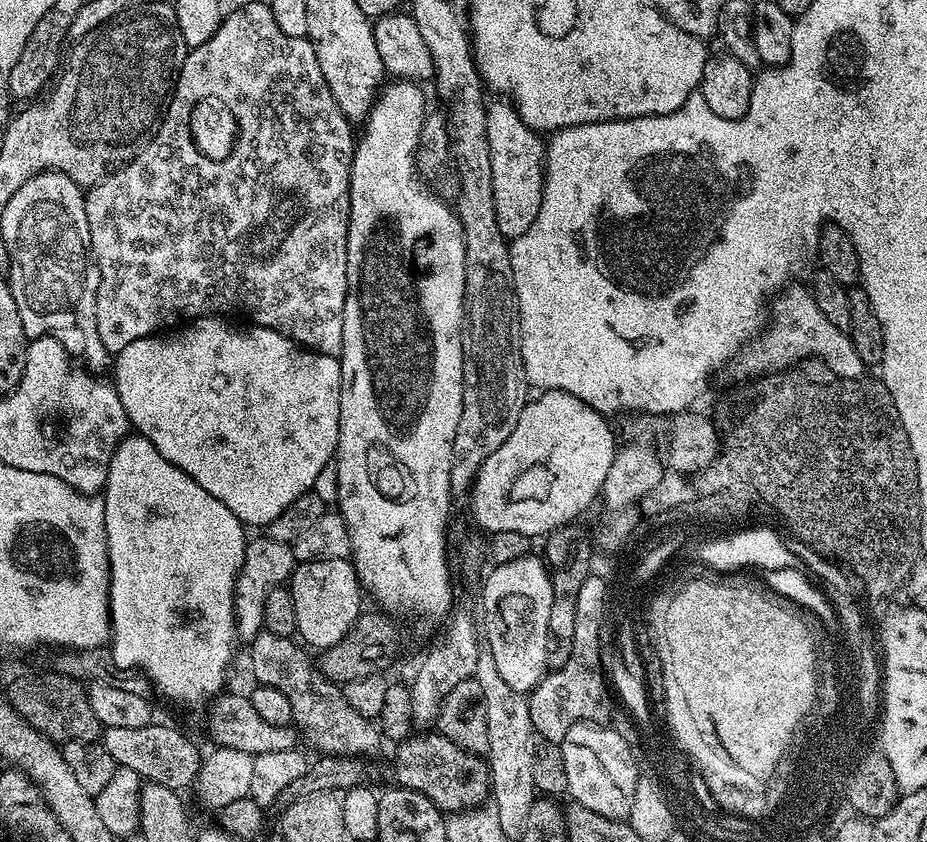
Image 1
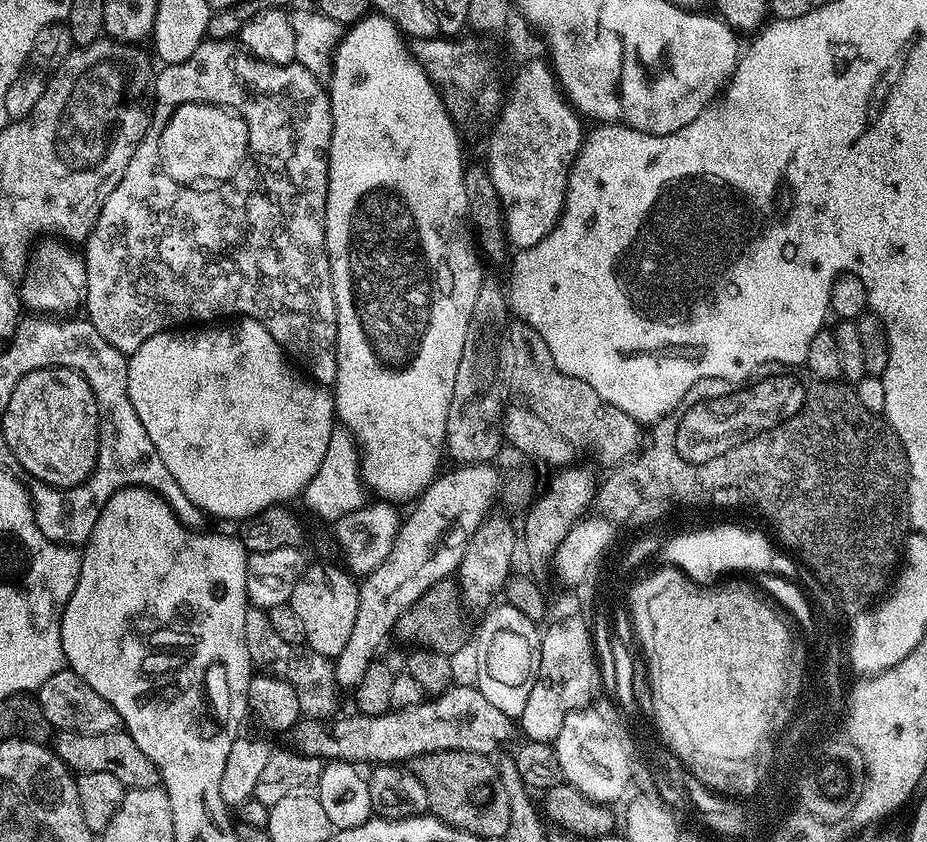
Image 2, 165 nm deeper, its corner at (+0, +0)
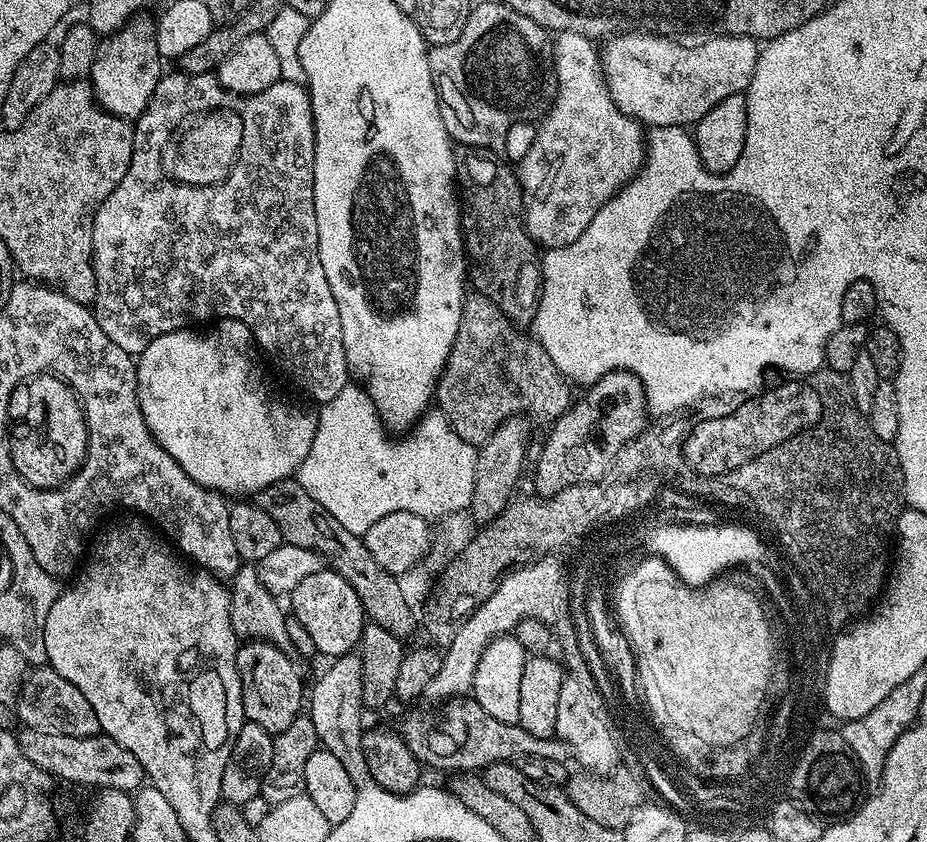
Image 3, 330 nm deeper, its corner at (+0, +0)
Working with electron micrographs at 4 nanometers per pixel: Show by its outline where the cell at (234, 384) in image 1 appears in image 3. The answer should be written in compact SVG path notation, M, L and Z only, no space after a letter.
M221 319L209 328L212 328L209 332L200 332L204 330L171 332L150 341L135 361L136 393L142 410L142 418L146 418L146 426L151 430L153 438L163 446L166 454L170 454L170 458L174 458L174 462L178 462L178 466L182 466L182 470L186 470L186 474L195 484L201 484L203 488L209 488L212 492L221 493L228 498L244 498L247 497L244 496L247 492L255 494L274 482L289 479L299 469L301 462L310 454L310 446L314 446L318 416L315 411L307 412L306 409L299 408L296 404L287 404L286 401L279 400L272 393L271 386L264 381L264 368L260 365L259 358L256 357L258 345L252 339L250 329L241 320Z

